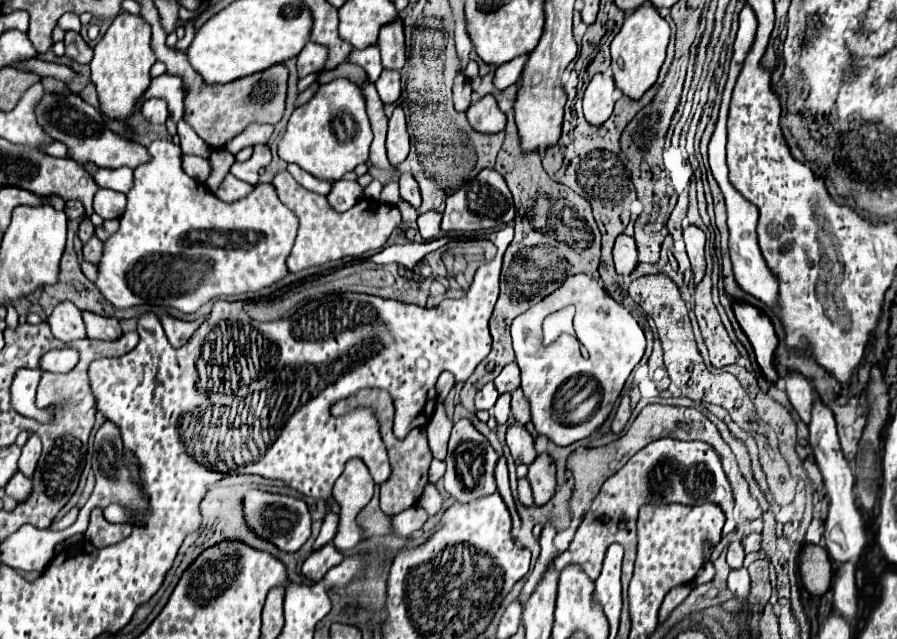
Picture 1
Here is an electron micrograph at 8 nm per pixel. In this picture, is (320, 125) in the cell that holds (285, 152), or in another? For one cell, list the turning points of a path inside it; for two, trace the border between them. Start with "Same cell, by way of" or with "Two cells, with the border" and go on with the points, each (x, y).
Same cell, by way of (303, 137)

